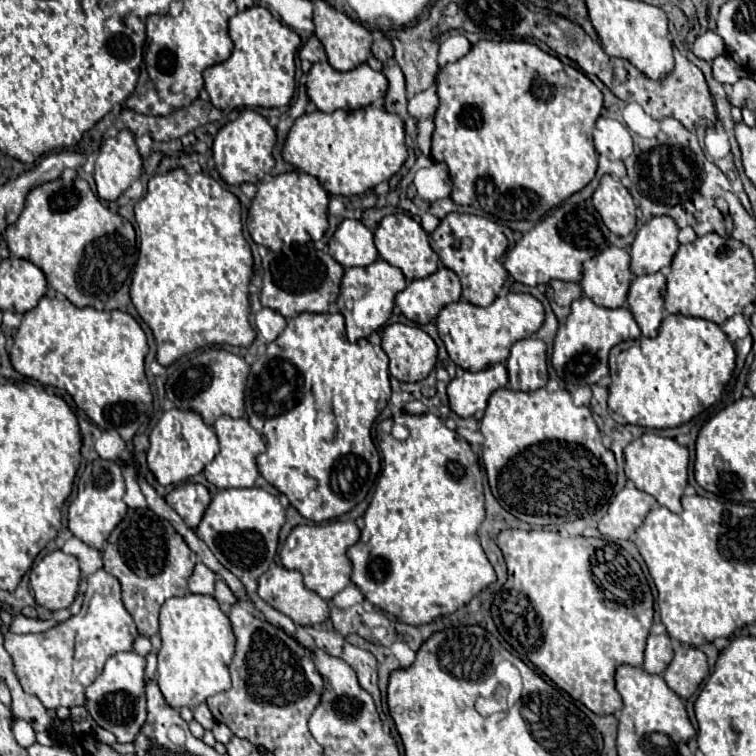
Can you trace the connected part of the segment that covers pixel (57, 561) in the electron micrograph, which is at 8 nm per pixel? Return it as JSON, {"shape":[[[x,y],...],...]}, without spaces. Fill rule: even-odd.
{"shape":[[[55,550],[41,558],[29,572],[31,588],[39,606],[65,610],[73,604],[79,590],[79,564],[73,556]]]}

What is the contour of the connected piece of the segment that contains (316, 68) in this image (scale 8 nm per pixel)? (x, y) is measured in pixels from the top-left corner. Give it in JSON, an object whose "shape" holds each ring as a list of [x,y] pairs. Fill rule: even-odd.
{"shape":[[[317,62],[307,74],[307,96],[321,112],[335,112],[341,108],[357,110],[369,106],[373,100],[381,98],[387,90],[387,78],[381,72],[371,70],[367,64],[361,64],[349,72],[339,72],[329,66],[329,62]]]}

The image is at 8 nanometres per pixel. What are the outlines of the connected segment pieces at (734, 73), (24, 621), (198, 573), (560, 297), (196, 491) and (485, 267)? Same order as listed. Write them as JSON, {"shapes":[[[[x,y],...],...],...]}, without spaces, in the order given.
{"shapes":[[[[727,54],[717,56],[711,62],[711,66],[713,66],[715,80],[721,82],[721,84],[735,84],[737,80],[741,80],[741,78],[747,76],[747,72],[731,56],[727,56]]],[[[23,614],[19,616],[13,616],[13,624],[9,630],[13,630],[15,634],[27,634],[27,632],[45,632],[45,630],[51,630],[53,626],[57,626],[61,620],[55,620],[55,618],[45,618],[45,620],[39,620],[39,618],[25,618]]],[[[197,564],[195,572],[189,578],[189,592],[193,594],[207,594],[213,596],[213,584],[215,584],[215,574],[205,568],[205,564]]],[[[553,280],[553,282],[551,282],[551,286],[548,284],[546,294],[557,319],[562,322],[570,313],[571,302],[573,302],[573,300],[577,300],[577,298],[581,298],[581,296],[583,296],[583,290],[581,290],[581,286],[579,286],[579,284],[575,284],[575,282]]],[[[187,482],[187,484],[181,484],[175,490],[171,490],[165,496],[165,500],[183,518],[183,522],[195,530],[197,524],[201,522],[205,508],[209,506],[211,496],[209,496],[209,490],[205,486]]],[[[448,214],[429,236],[429,244],[439,254],[441,262],[457,272],[463,284],[463,298],[475,306],[489,306],[509,278],[507,270],[501,264],[510,247],[503,230],[511,229],[484,216]]]]}

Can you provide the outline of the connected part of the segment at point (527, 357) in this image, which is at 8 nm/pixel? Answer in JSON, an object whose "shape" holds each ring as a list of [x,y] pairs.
{"shape":[[[525,338],[511,346],[507,358],[509,388],[511,390],[537,390],[547,384],[547,346],[539,338]]]}

